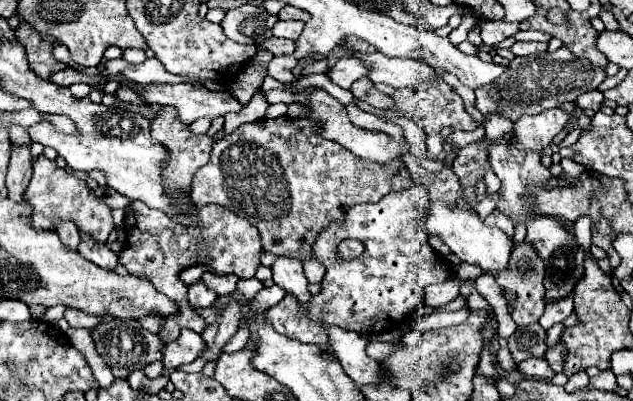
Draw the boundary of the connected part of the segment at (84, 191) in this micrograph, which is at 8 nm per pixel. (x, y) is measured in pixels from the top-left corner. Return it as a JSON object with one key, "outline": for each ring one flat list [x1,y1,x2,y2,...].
{"outline":[[40,155,34,161,32,169,34,171,32,171,30,185,24,191,24,201,28,201,34,207,34,215,32,215,34,227,56,229,56,221,68,219,76,223,82,229,82,233,94,237,98,243,106,243,108,235,114,229,110,207,94,195,94,191,86,185,86,181,80,181,74,175,66,173,64,169,56,167,56,163,50,161,46,155]]}

